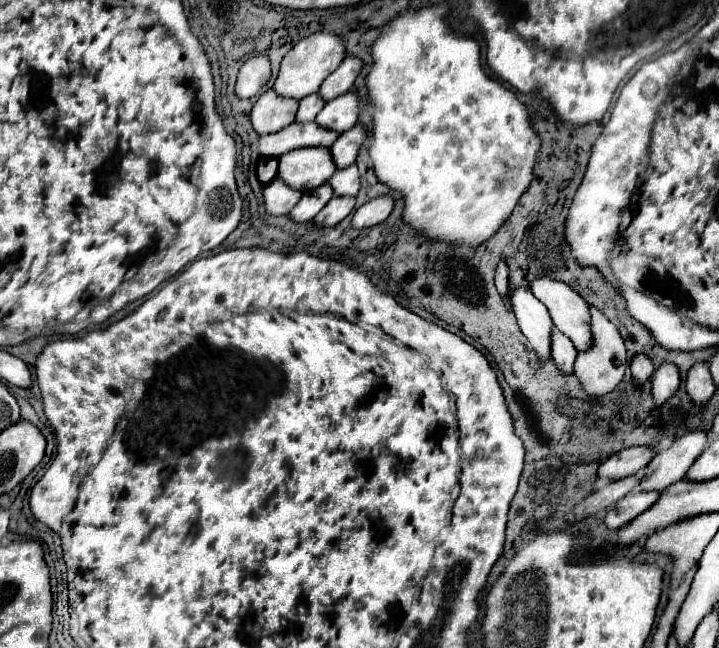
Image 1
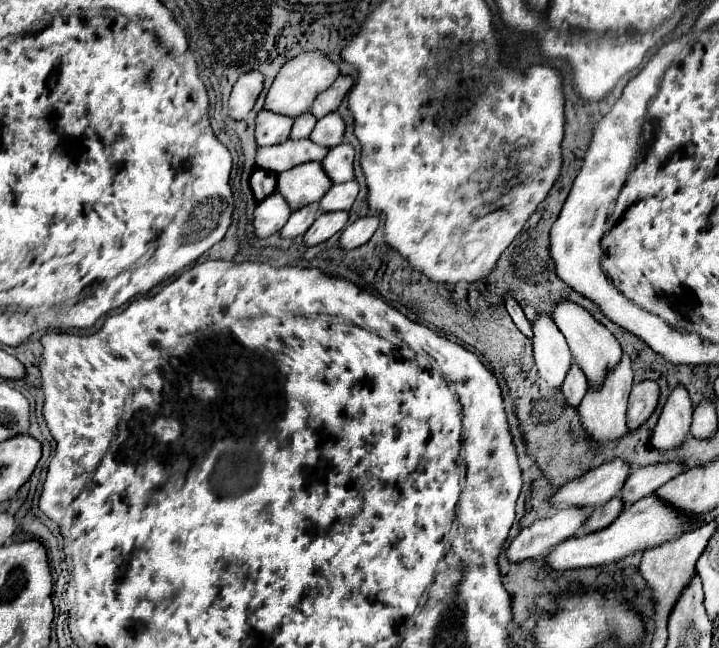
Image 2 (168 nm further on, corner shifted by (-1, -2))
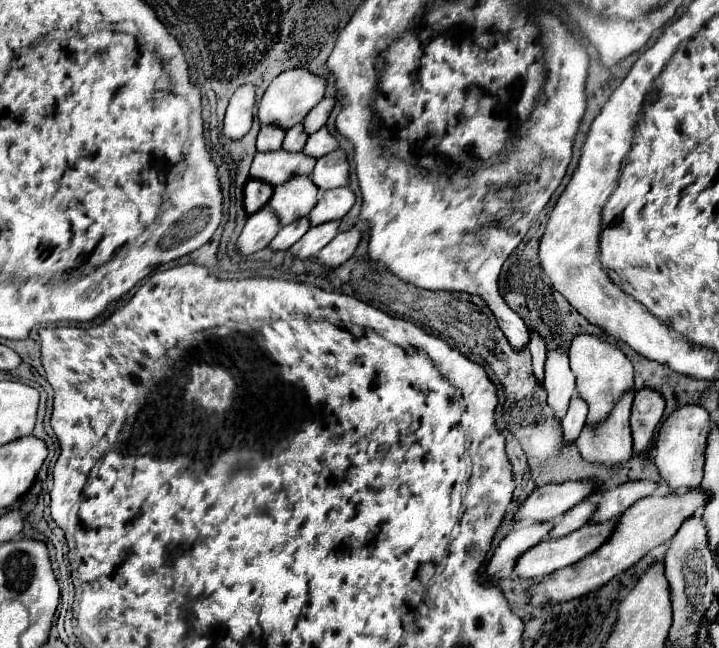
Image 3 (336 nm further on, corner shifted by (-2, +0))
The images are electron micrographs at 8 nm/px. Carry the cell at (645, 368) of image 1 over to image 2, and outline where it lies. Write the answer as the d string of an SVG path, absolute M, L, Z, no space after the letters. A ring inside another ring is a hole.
M654 381L636 383L632 387L628 401L628 429L640 427L656 409L656 403L658 403L658 383Z

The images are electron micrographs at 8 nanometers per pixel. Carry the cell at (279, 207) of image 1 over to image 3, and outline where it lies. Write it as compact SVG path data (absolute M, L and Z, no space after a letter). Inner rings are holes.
M269 205L259 209L255 215L251 215L247 219L247 223L237 239L239 255L247 257L247 255L253 255L253 253L265 249L271 243L271 239L277 235L279 227L281 225Z

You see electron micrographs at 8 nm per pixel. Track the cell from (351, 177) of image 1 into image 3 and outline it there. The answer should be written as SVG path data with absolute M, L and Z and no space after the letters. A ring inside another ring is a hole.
M339 187L333 191L325 191L315 205L315 209L309 213L309 223L311 227L323 225L327 221L337 221L343 215L349 213L349 209L355 203L355 195L349 187Z

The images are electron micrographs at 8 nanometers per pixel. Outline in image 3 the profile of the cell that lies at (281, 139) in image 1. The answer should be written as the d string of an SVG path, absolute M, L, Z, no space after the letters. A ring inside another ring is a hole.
M271 151L257 153L251 165L251 179L259 179L269 183L271 187L283 185L295 175L311 175L315 167L315 159L305 153L287 153L287 151Z

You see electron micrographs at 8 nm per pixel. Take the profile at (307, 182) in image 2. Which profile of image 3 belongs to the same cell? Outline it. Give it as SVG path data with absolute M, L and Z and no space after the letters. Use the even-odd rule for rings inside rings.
M295 177L285 185L275 187L269 207L277 215L281 227L285 227L311 213L317 203L317 193L319 189L315 189L315 183L309 177Z

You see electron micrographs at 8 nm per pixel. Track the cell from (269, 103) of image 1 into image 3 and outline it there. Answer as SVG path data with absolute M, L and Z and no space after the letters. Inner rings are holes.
M261 127L257 137L257 151L279 151L285 131L281 127Z

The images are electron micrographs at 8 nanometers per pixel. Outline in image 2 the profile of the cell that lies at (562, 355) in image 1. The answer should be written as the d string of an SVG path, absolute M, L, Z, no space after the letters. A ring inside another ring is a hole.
M578 363L570 365L570 373L566 373L566 381L562 383L562 393L568 401L568 405L578 407L578 403L582 401L584 393L586 393L588 381L586 375L582 373L582 369L578 369Z

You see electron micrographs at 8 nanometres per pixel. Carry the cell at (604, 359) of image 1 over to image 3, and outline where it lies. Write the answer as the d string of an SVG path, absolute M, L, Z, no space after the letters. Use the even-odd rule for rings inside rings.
M625 395L607 417L607 421L599 423L597 427L585 425L581 437L577 439L577 447L587 463L617 469L633 457L633 439L629 425L631 403L633 395Z

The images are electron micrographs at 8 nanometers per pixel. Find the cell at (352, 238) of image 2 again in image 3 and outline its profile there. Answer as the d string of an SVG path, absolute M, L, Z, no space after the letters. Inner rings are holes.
M355 229L339 233L331 243L327 243L317 253L317 261L329 269L337 269L339 265L343 265L353 255L355 247L359 245L359 239L361 239L361 233Z

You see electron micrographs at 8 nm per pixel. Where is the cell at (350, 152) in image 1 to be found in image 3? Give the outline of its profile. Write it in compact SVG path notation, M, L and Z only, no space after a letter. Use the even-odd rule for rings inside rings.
M337 149L317 161L311 181L319 187L319 191L329 191L347 185L347 175L349 175L347 155L341 149Z

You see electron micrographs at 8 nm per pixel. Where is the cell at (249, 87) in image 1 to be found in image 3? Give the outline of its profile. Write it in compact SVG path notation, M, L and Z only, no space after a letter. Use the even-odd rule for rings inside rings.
M243 85L233 93L227 113L225 113L223 131L221 131L221 135L225 139L241 139L251 129L253 105L255 105L255 87L253 85Z

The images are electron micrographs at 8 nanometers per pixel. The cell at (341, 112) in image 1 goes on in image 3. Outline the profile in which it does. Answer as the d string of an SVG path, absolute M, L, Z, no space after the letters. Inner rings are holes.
M323 127L317 133L309 135L303 153L309 155L309 157L313 157L313 159L319 159L319 157L323 157L323 155L327 155L327 153L331 153L335 149L337 149L335 137L327 131L327 127Z

